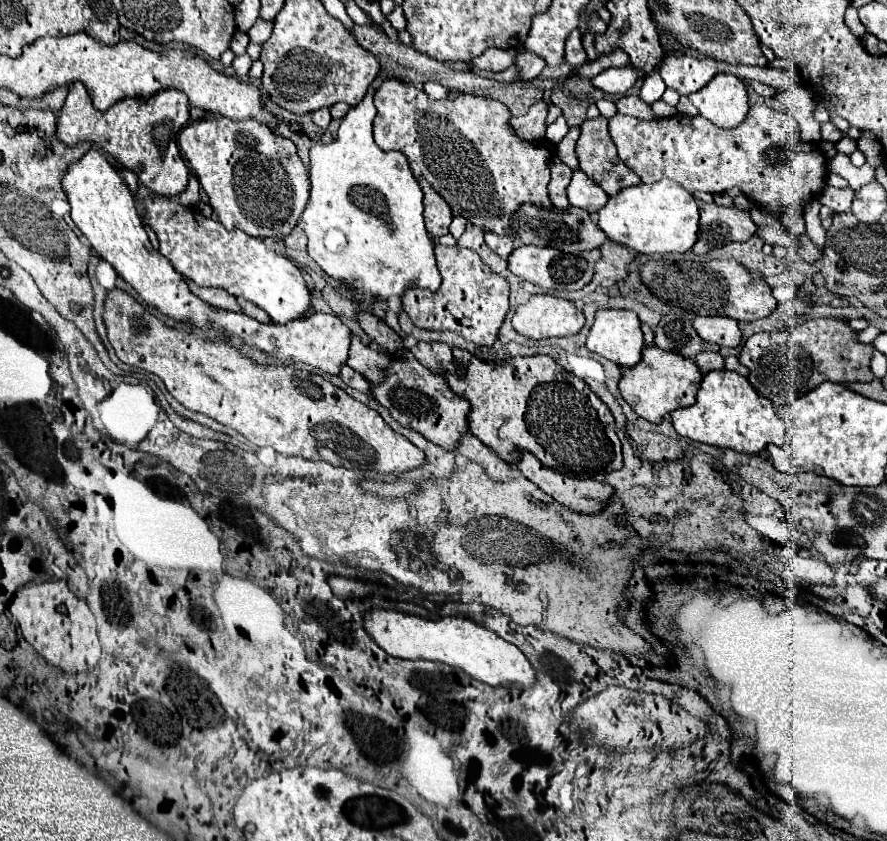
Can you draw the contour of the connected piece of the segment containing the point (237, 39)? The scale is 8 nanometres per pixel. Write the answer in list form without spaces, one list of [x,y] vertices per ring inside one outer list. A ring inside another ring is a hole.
[[[236,31],[236,35],[232,37],[232,43],[230,43],[232,53],[234,53],[234,55],[246,53],[246,45],[248,45],[248,35],[242,33],[242,31]]]

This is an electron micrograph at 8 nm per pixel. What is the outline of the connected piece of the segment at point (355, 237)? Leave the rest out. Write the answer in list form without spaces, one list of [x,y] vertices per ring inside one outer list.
[[[370,87],[368,95],[364,97],[364,101],[356,107],[350,107],[350,111],[346,113],[346,117],[340,123],[338,135],[332,143],[324,145],[324,143],[316,143],[310,149],[310,181],[312,181],[312,189],[310,189],[310,201],[302,213],[302,227],[304,233],[308,237],[308,255],[320,265],[320,269],[330,275],[332,279],[350,285],[350,289],[358,291],[358,293],[366,293],[374,299],[382,299],[388,301],[390,297],[402,297],[404,291],[412,289],[412,287],[420,287],[420,289],[430,289],[430,291],[438,291],[440,289],[440,273],[436,267],[436,259],[434,259],[434,245],[432,239],[424,227],[424,217],[422,217],[422,189],[418,185],[418,181],[414,179],[410,167],[408,167],[408,159],[400,153],[400,151],[382,151],[372,137],[372,123],[376,117],[376,109],[372,105],[372,95],[374,95],[374,87]]]

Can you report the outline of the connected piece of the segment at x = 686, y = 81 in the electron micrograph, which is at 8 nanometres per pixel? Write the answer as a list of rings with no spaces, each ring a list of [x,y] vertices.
[[[688,54],[673,56],[662,65],[660,77],[664,79],[666,87],[676,89],[680,95],[690,95],[708,81],[712,81],[718,71],[726,71],[726,63],[709,57],[698,57]]]

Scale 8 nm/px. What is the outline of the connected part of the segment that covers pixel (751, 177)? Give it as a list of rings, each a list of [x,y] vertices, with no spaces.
[[[787,89],[773,97],[782,101],[783,107],[787,106],[787,113],[770,109],[768,105],[754,105],[746,119],[734,127],[734,129],[720,129],[712,123],[708,123],[702,117],[686,117],[686,115],[674,115],[668,119],[652,119],[652,121],[640,121],[626,115],[616,113],[610,123],[608,131],[618,147],[620,159],[644,181],[644,183],[656,183],[662,177],[668,177],[682,185],[686,191],[706,191],[706,193],[726,193],[732,187],[738,187],[756,207],[766,209],[774,215],[782,215],[788,209],[804,207],[808,199],[818,199],[826,185],[828,175],[828,159],[822,153],[818,143],[806,143],[800,139],[800,129],[794,117],[790,115],[792,107],[791,90]]]

